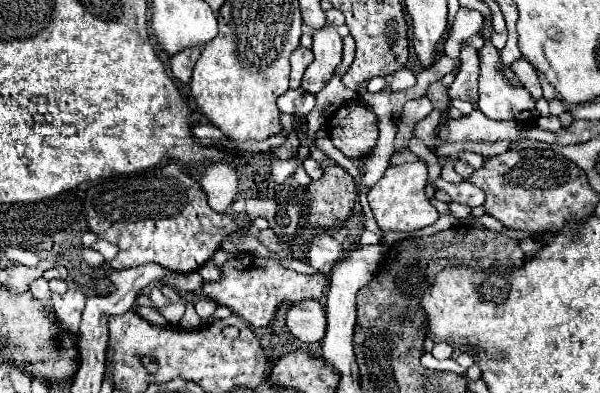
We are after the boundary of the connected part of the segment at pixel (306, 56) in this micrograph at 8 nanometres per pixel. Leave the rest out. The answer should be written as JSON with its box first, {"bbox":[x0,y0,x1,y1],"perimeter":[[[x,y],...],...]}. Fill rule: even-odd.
{"bbox":[289,47,313,89],"perimeter":[[[297,47],[291,53],[291,81],[289,81],[289,89],[297,89],[301,85],[301,77],[305,73],[305,69],[311,65],[313,61],[313,51],[305,49],[305,47]]]}

